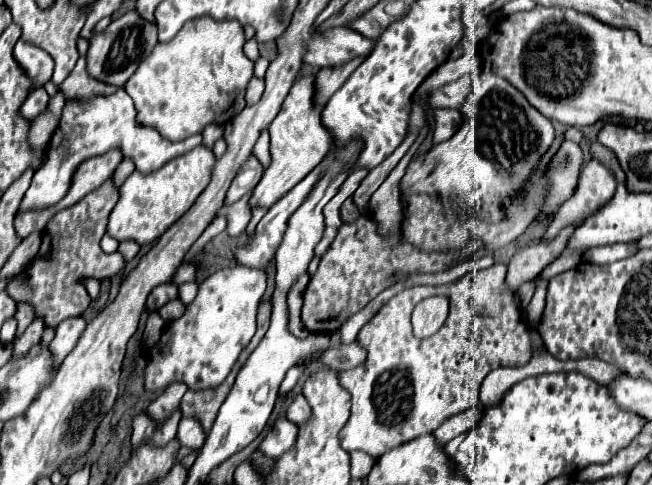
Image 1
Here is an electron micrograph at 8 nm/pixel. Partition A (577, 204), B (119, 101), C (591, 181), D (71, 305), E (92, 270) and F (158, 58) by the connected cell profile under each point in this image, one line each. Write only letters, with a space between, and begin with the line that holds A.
A C
B
D E
F

